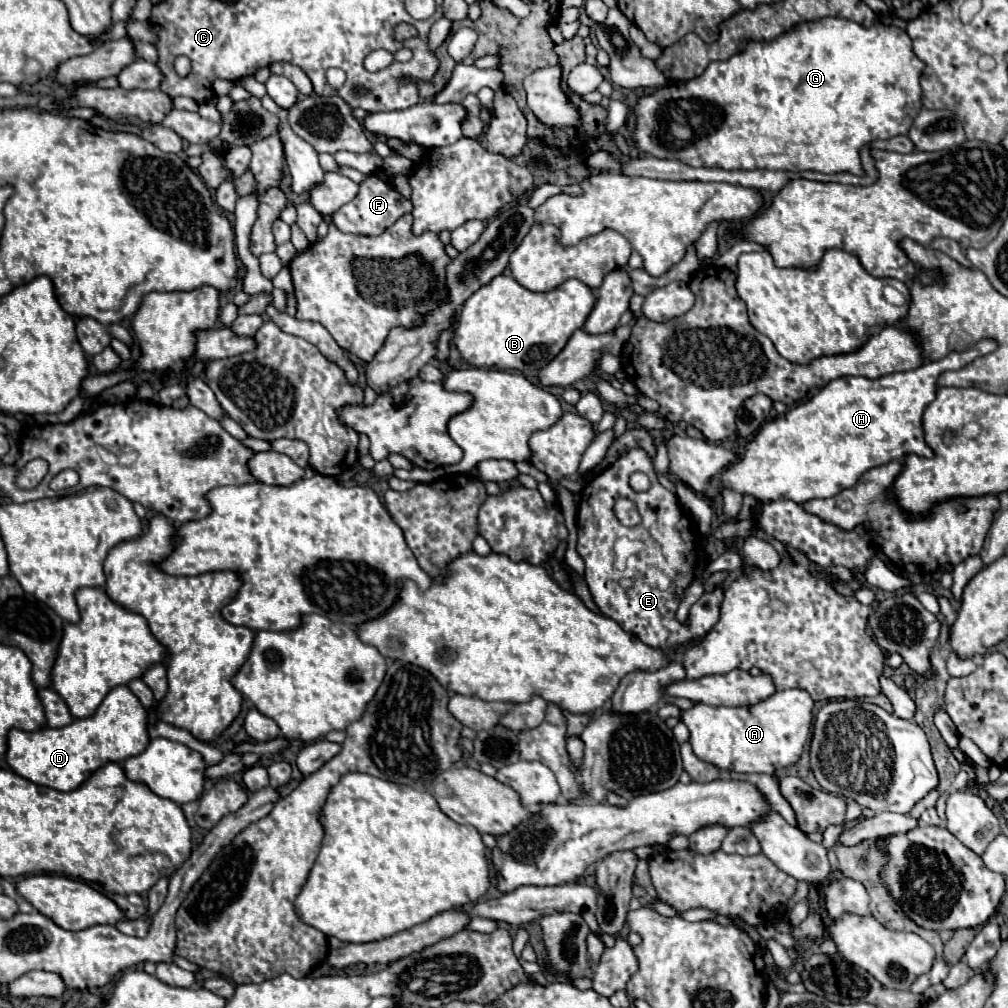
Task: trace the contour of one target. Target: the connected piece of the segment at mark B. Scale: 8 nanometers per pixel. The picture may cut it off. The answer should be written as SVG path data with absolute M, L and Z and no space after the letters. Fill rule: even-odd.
M502 273L494 277L488 285L480 287L460 309L458 327L454 333L454 345L462 353L462 357L474 367L498 367L498 369L516 369L520 373L534 373L548 365L566 345L570 335L586 323L586 317L594 309L596 293L588 285L578 279L568 279L560 287L534 293L522 287L514 277Z

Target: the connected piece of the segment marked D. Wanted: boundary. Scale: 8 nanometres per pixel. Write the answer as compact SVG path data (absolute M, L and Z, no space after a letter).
M114 687L92 717L76 719L60 729L22 731L12 729L8 735L8 765L28 781L58 791L74 791L106 763L122 763L142 753L150 743L148 715L138 697L126 687Z

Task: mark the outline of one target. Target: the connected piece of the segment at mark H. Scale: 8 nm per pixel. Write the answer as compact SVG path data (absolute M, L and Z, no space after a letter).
M980 339L966 351L952 351L944 359L928 361L918 369L904 371L904 373L890 373L878 379L866 377L842 377L830 381L824 389L820 389L812 399L806 403L796 405L794 409L786 411L782 417L766 423L760 433L752 441L748 441L744 455L722 471L722 485L734 489L738 493L754 495L760 501L776 501L776 499L790 499L794 503L804 503L810 499L824 499L834 497L842 489L854 487L858 479L872 467L886 465L896 459L906 459L908 455L920 457L934 457L934 451L926 445L922 433L922 413L928 403L936 397L936 379L950 369L962 369L970 361L992 353L998 347L994 339Z

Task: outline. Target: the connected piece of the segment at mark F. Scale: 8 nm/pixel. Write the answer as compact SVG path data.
M378 173L368 175L368 179L364 183L360 183L360 191L358 197L350 203L346 203L342 209L338 209L338 213L332 215L332 223L344 231L344 233L354 233L354 235L380 235L382 231L386 231L398 217L402 217L404 213L410 213L412 205L408 199L404 199L400 193L394 191L394 187L388 185L388 181L384 181Z

